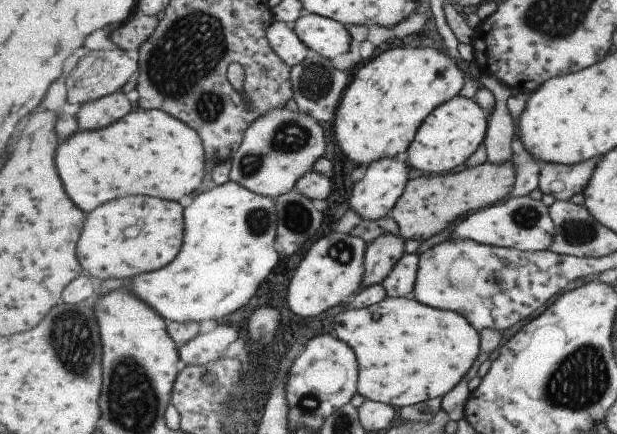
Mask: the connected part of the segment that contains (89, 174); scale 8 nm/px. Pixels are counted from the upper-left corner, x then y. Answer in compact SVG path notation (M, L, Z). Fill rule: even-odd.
M138 107L110 127L76 131L61 142L55 162L66 193L89 214L106 202L133 195L180 201L201 187L206 159L202 138L192 126L164 110Z

